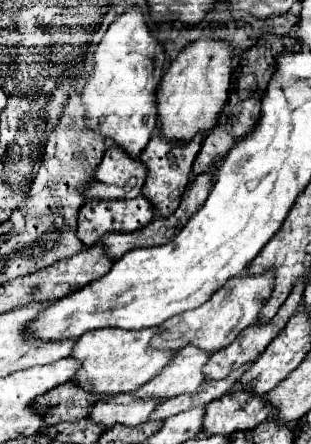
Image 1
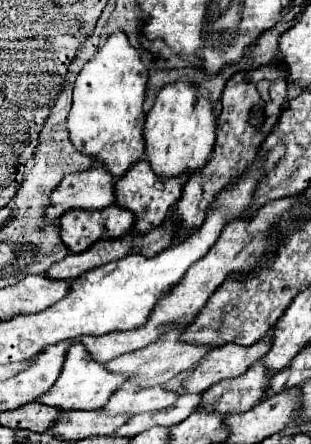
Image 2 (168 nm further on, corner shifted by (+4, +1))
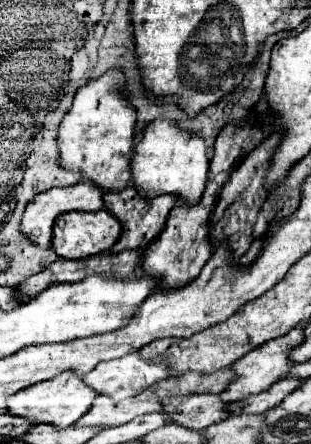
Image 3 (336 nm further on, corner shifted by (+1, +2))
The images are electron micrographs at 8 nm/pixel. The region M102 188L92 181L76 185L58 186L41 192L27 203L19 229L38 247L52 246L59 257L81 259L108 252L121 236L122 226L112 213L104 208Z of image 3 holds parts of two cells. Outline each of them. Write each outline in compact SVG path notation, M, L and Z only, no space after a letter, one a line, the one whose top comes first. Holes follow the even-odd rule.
M82 181L76 185L58 186L41 192L27 203L19 229L22 234L38 247L52 246L53 224L57 217L69 211L100 211L104 208L102 188L98 188L92 181Z
M105 208L100 211L69 211L53 224L52 247L59 257L64 259L81 259L96 255L96 253L108 252L117 239L121 236L122 226L112 213Z

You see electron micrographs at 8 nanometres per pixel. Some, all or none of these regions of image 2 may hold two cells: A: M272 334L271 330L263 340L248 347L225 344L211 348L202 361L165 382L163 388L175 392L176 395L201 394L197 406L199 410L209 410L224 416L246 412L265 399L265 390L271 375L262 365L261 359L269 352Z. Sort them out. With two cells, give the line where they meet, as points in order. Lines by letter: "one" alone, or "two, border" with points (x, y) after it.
A: two, border (260, 361), (256, 361), (246, 371), (236, 377), (222, 379), (210, 385), (201, 395)

